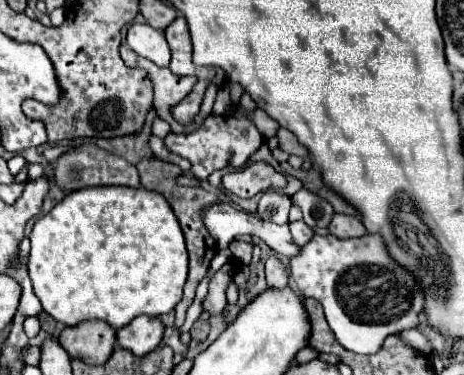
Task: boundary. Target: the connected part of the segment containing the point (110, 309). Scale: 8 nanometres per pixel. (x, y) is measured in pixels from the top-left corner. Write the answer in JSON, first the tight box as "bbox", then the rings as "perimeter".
{"bbox":[28,187,188,329],"perimeter":[[[88,187],[74,191],[36,221],[30,245],[28,273],[34,293],[42,309],[66,327],[100,319],[114,329],[122,329],[138,315],[158,317],[170,313],[182,299],[182,287],[188,277],[188,251],[180,223],[158,191],[144,187]]]}

